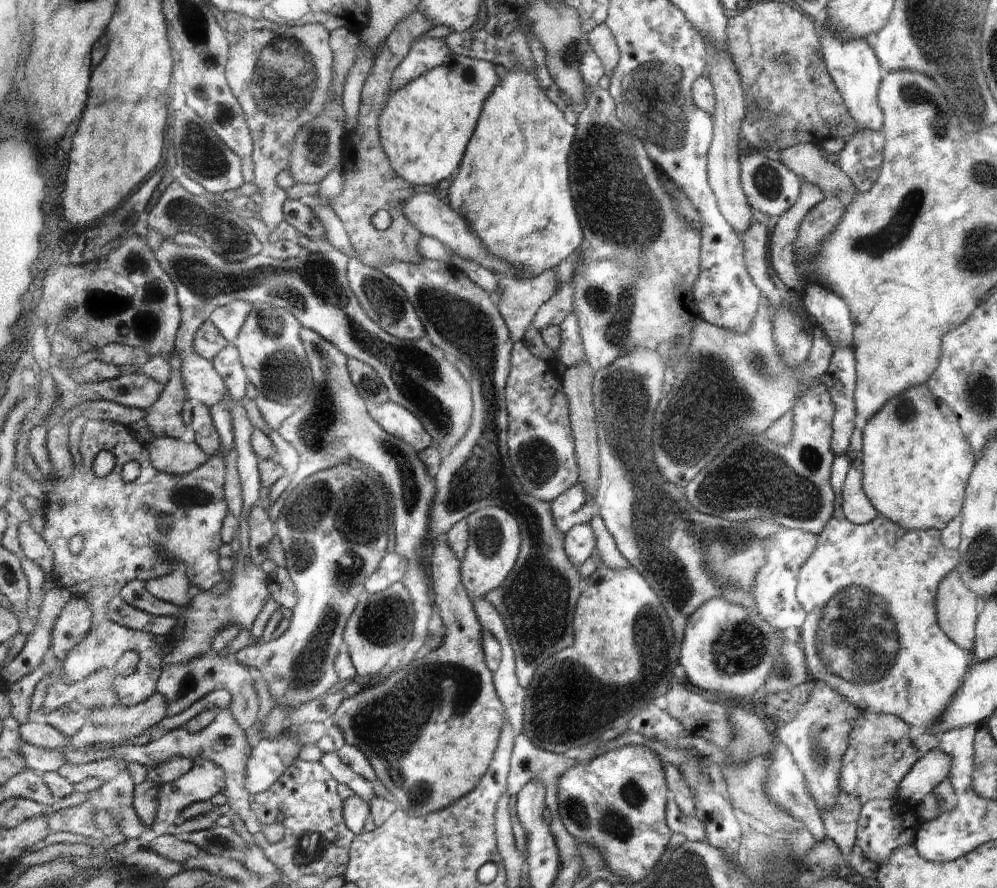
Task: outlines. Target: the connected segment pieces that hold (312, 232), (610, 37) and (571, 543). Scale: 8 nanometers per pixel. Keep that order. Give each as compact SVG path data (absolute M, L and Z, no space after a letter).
M287 198L283 204L283 218L296 228L298 234L319 241L323 248L326 247L322 239L327 235L327 230L313 210L301 199Z
M604 22L587 32L587 40L590 42L590 50L594 51L603 61L606 80L608 80L619 61L619 50L614 35Z
M589 523L576 525L572 527L566 534L564 540L566 553L579 568L584 564L596 549L595 532Z

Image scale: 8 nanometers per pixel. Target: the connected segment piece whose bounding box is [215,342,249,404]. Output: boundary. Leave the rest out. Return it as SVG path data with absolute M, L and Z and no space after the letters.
M231 342L216 357L215 365L228 385L231 400L240 404L246 398L249 378L238 345Z

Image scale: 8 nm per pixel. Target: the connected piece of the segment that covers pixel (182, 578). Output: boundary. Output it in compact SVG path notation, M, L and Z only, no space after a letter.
M186 563L180 564L180 568L170 573L170 576L157 577L147 582L148 590L167 602L172 602L181 607L187 607L192 598L189 598L188 590L191 587L189 568Z

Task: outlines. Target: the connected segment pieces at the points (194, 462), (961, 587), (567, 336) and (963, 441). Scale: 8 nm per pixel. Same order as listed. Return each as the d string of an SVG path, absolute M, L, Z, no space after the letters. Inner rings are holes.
M157 437L149 444L149 461L160 471L172 475L187 475L209 461L209 454L197 443L183 438Z
M958 571L948 574L938 588L935 607L944 634L965 651L974 646L974 623L978 595L960 580Z
M570 313L559 324L559 327L562 329L563 342L555 358L562 362L562 364L566 364L567 368L583 363L586 354L583 349L583 341L576 313Z
M927 383L912 387L908 391L904 391L902 394L895 396L890 400L886 406L884 406L880 412L874 417L870 418L868 424L863 430L863 447L862 447L862 472L863 472L863 489L868 497L868 500L872 503L872 506L882 515L888 517L891 521L895 521L902 528L915 530L928 530L938 529L941 531L943 528L950 526L952 519L960 517L960 510L962 508L962 498L964 496L964 488L967 488L968 476L971 476L972 468L974 466L974 448L971 445L971 441L968 440L967 434L961 428L959 417L955 415L955 412L944 401L936 398L931 389L928 388Z

